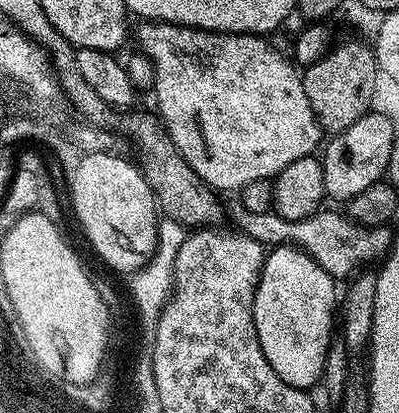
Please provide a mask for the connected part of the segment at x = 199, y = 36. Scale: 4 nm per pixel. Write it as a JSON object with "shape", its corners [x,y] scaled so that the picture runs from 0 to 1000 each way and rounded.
{"shape":[[[366,51],[353,58],[356,77],[346,85],[346,104],[353,131],[368,133],[386,160],[386,206],[381,213],[381,232],[396,247],[391,276],[406,291],[406,305],[416,310],[416,322],[441,351],[446,373],[461,380],[461,390],[471,390],[471,400],[491,416],[499,433],[551,465],[561,458],[581,458],[604,462],[609,453],[619,453],[632,438],[652,438],[654,433],[684,436],[712,409],[722,409],[722,400],[732,400],[732,390],[752,390],[752,380],[764,375],[787,375],[812,337],[812,320],[792,274],[782,274],[782,254],[772,254],[772,225],[762,225],[762,206],[749,165],[739,160],[724,140],[717,143],[654,85],[554,85],[549,75],[504,75],[489,65],[454,65],[439,56],[401,56],[393,51]]]}

